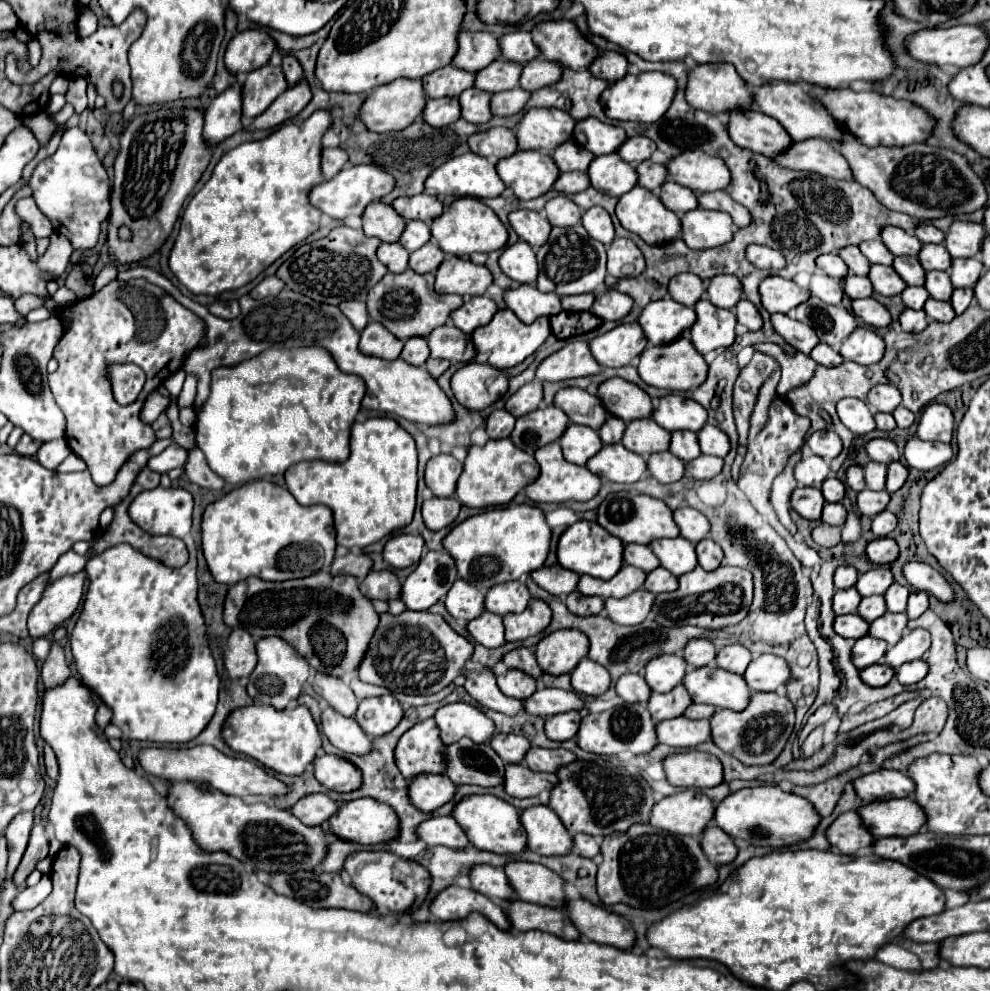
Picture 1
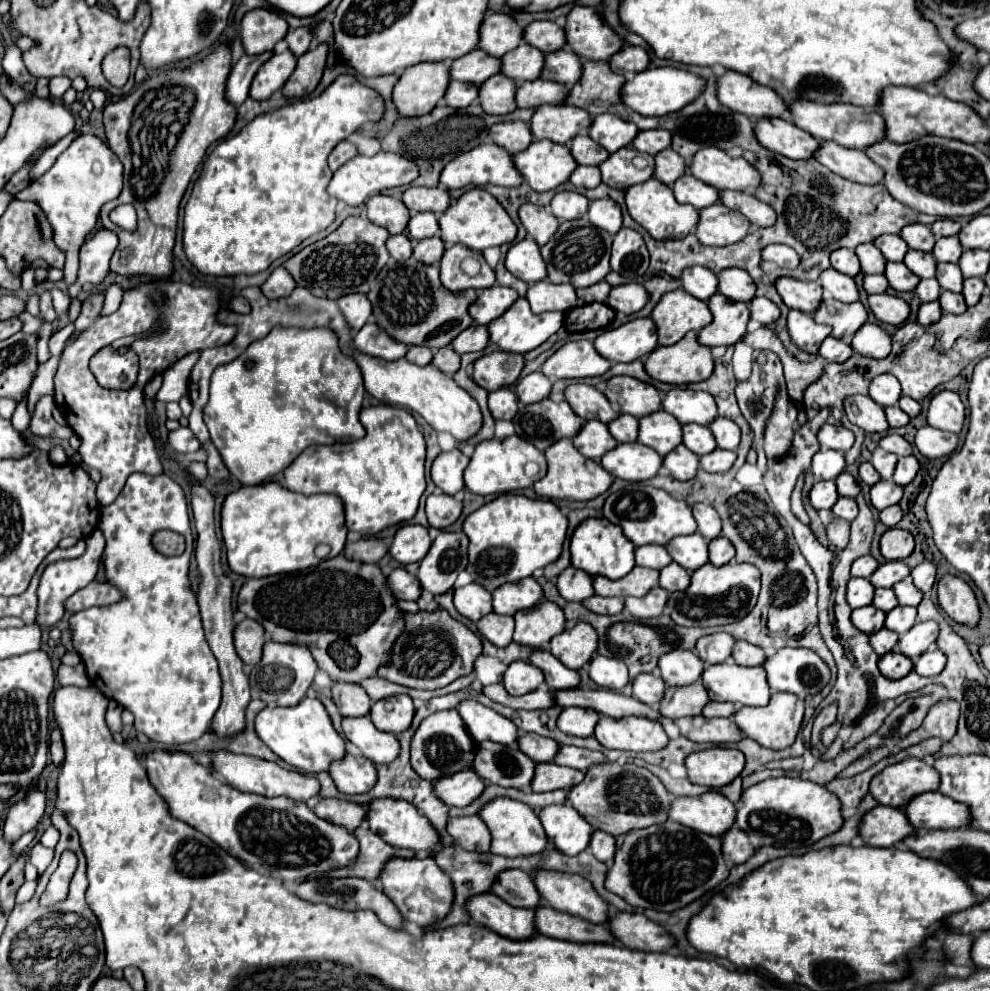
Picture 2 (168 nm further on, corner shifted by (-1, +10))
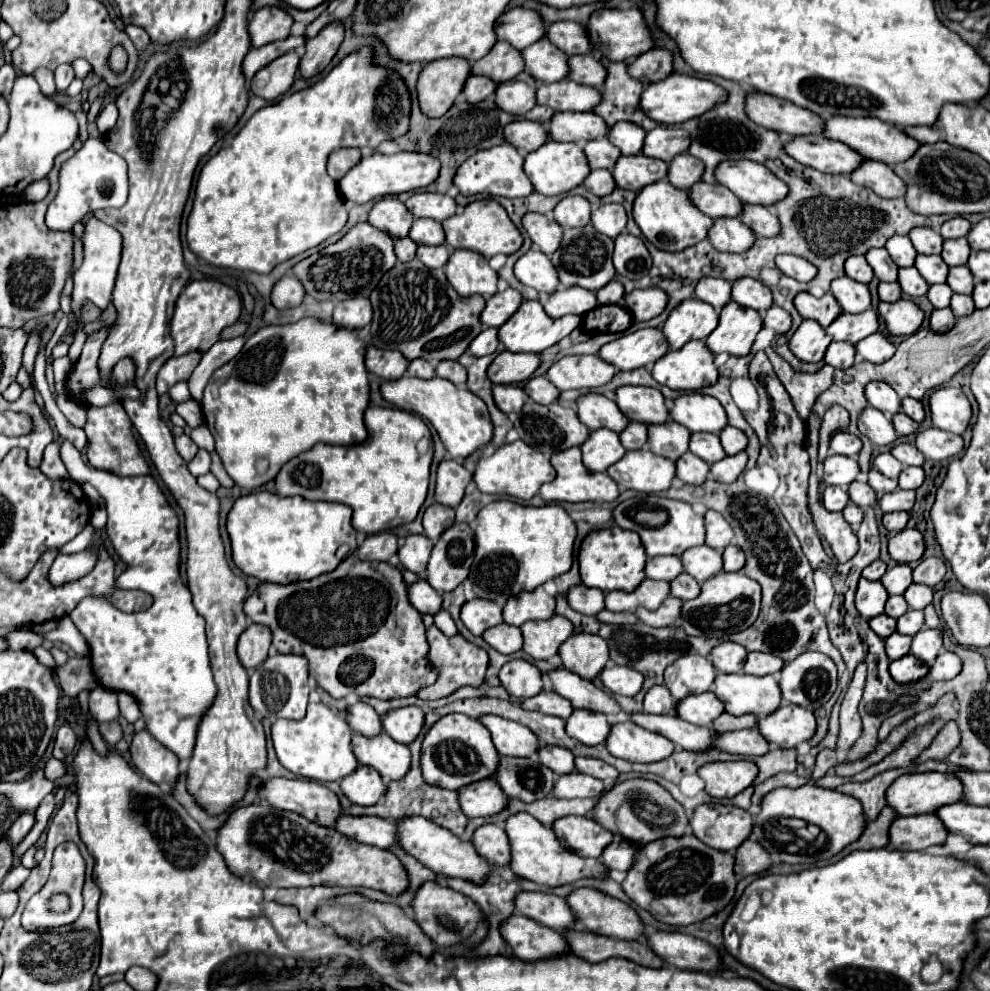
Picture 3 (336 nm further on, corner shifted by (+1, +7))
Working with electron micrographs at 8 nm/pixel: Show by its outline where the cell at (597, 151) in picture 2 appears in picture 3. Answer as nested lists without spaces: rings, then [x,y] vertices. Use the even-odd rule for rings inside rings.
[[[600,137],[584,145],[584,155],[590,169],[612,169],[612,165],[620,157],[620,151],[606,137]]]

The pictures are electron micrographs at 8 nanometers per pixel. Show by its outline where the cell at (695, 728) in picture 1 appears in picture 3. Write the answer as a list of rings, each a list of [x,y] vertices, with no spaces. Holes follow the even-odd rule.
[[[756,727],[754,729],[742,729],[742,731],[716,733],[716,737],[712,737],[712,745],[720,751],[728,751],[728,753],[744,755],[744,757],[764,755],[770,749]]]

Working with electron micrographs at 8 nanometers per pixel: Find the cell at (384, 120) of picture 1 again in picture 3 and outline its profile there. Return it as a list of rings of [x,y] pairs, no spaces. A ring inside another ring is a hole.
[[[448,57],[428,63],[418,77],[416,95],[424,115],[440,117],[444,115],[454,99],[460,95],[466,81],[470,65],[460,57]]]

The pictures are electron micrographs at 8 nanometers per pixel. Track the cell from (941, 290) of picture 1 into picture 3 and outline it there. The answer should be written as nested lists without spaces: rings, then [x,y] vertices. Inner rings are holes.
[[[952,267],[948,271],[948,279],[946,279],[948,287],[954,293],[964,293],[970,295],[972,293],[972,273],[968,273],[968,267]]]

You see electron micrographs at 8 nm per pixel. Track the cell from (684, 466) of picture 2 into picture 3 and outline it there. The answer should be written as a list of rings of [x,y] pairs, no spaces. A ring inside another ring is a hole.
[[[690,451],[676,461],[676,477],[690,485],[702,485],[708,477],[708,469],[710,465],[704,463],[700,457],[692,455]]]

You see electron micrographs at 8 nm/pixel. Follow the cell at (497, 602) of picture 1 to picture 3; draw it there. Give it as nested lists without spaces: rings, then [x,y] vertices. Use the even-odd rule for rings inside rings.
[[[542,587],[530,593],[524,591],[516,597],[508,597],[502,615],[508,625],[516,627],[520,627],[524,621],[530,619],[548,619],[554,615],[554,597],[546,595]]]

